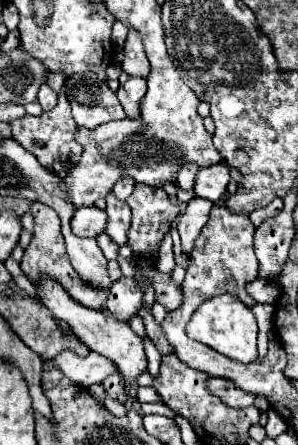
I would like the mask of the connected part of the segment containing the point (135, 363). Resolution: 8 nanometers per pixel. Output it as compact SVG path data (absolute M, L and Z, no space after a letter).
M42 280L42 284L38 286L38 296L44 302L44 306L60 320L66 320L70 324L70 328L74 330L74 334L94 352L106 356L108 360L112 360L112 364L118 368L122 380L126 384L136 382L136 378L140 374L144 374L148 370L148 358L144 352L144 342L142 338L128 326L128 322L118 322L118 320L110 320L106 318L100 310L90 310L84 308L82 304L70 300L70 296L62 290L62 286L54 280Z

